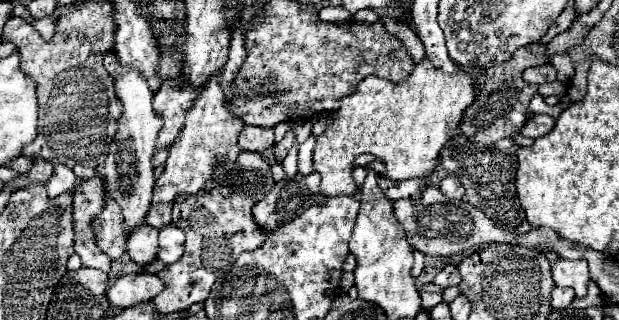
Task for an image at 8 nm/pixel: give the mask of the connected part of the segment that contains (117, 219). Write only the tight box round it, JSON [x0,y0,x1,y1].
[92,198,126,260]

